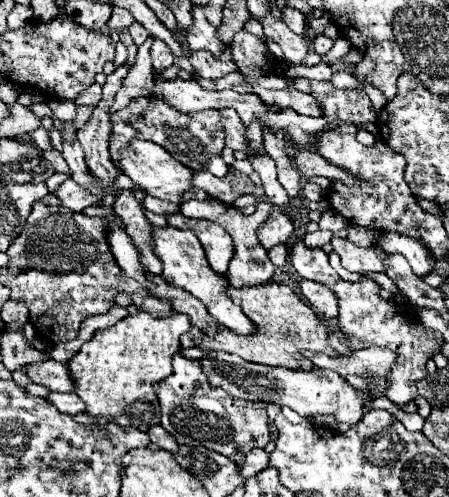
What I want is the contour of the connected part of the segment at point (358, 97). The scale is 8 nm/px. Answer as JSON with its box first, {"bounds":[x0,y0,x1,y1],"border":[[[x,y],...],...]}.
{"bounds":[312,82,376,124],"border":[[[312,82],[312,96],[320,102],[322,110],[324,110],[324,118],[328,122],[348,122],[348,124],[364,124],[364,122],[374,122],[376,120],[376,110],[370,102],[370,98],[366,96],[364,90],[332,90],[330,82]]]}

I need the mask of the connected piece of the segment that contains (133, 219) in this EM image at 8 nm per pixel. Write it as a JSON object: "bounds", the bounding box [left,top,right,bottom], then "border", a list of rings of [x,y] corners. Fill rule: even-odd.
{"bounds":[114,190,160,274],"border":[[[122,190],[120,196],[116,196],[114,212],[126,224],[126,232],[128,236],[132,236],[132,242],[136,244],[136,248],[140,248],[140,262],[144,264],[144,268],[150,274],[158,274],[160,260],[152,252],[152,226],[144,216],[144,210],[136,200],[136,196],[128,190]]]}

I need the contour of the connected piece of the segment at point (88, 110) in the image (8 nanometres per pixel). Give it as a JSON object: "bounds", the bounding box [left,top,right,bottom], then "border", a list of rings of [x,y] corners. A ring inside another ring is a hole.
{"bounds":[74,106,92,128],"border":[[[76,106],[76,118],[74,118],[74,126],[82,128],[92,114],[92,106]]]}

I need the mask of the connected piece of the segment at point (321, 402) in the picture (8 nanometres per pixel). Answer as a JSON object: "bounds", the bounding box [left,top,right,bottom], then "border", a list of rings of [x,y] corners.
{"bounds":[200,352,372,426],"border":[[[208,352],[208,358],[200,360],[202,368],[212,386],[224,388],[228,394],[252,400],[252,402],[272,402],[278,406],[288,406],[300,416],[334,416],[338,422],[346,422],[350,426],[358,424],[364,416],[364,408],[372,402],[372,394],[360,392],[352,388],[342,376],[332,370],[290,370],[282,366],[264,366],[246,362],[240,356],[226,352]]]}

